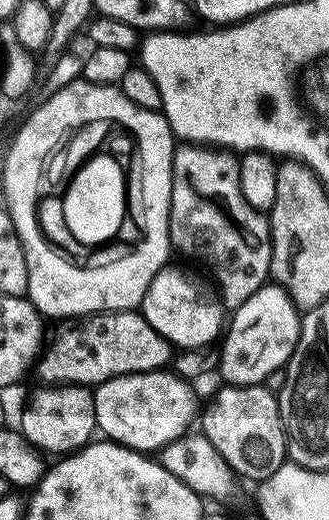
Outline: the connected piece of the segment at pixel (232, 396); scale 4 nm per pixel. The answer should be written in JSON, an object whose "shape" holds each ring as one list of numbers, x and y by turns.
{"shape":[[234,385,220,386,220,391,211,399,207,408,202,408,202,434,213,445,217,453,227,462,236,476,244,475,247,479,262,481,276,471,287,459,287,432,283,429,283,422,279,416,279,401,276,392,267,390,266,386,236,387]]}

